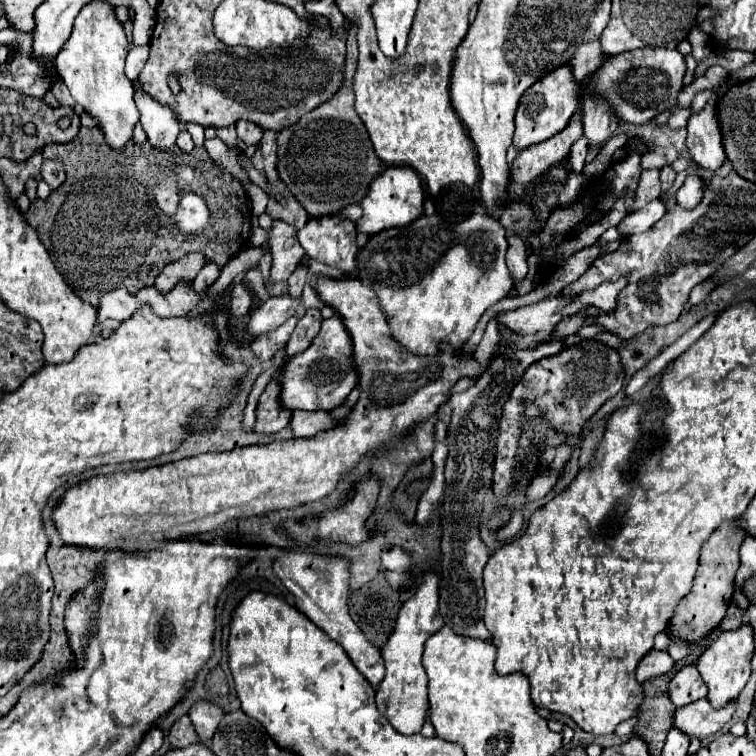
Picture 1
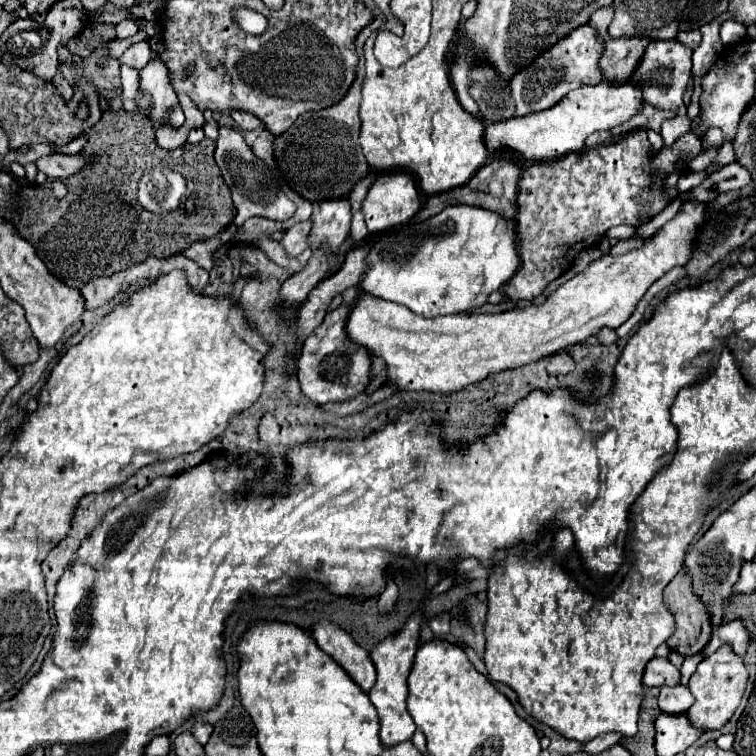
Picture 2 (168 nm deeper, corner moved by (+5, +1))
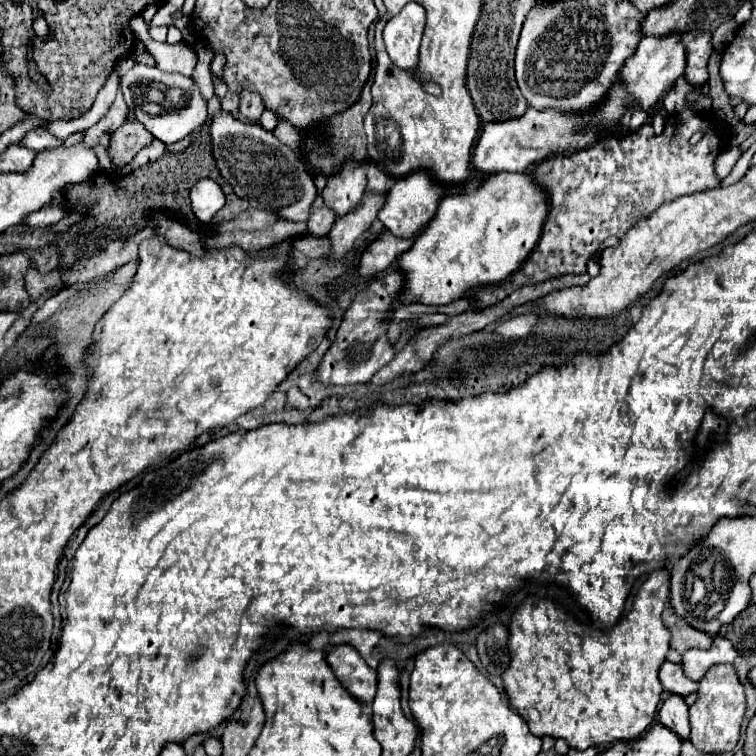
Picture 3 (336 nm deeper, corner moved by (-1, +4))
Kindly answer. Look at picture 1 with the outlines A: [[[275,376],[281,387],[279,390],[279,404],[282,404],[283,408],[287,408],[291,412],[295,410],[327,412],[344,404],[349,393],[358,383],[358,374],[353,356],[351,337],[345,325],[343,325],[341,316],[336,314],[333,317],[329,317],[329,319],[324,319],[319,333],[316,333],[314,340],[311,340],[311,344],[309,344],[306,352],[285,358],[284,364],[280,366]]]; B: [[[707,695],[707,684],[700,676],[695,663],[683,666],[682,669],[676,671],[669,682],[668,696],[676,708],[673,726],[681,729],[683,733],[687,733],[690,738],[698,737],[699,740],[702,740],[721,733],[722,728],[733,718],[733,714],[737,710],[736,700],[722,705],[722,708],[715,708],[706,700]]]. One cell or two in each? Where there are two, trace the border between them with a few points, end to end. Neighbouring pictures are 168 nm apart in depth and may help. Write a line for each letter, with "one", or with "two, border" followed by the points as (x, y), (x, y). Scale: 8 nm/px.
A: one
B: two, border (705, 698), (699, 698), (676, 708)

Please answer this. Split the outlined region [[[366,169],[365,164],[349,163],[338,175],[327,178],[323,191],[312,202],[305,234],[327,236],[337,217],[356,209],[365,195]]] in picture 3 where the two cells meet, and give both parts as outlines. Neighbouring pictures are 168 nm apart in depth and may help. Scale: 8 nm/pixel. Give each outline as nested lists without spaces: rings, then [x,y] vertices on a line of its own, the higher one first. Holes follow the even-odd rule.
[[[349,163],[338,175],[327,178],[323,191],[323,203],[336,215],[351,213],[360,204],[367,185],[367,166]]]
[[[321,194],[317,195],[315,201],[312,202],[310,214],[306,221],[308,228],[306,229],[305,234],[312,237],[327,236],[329,229],[331,229],[335,223],[336,218],[336,215],[331,209],[328,209],[328,206],[323,203]]]

